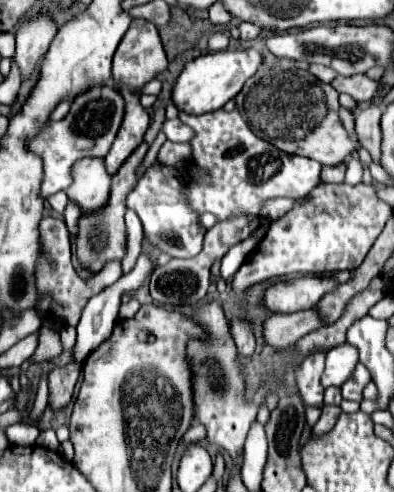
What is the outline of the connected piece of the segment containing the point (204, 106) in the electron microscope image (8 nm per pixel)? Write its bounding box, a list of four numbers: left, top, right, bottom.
[171,48,263,116]

